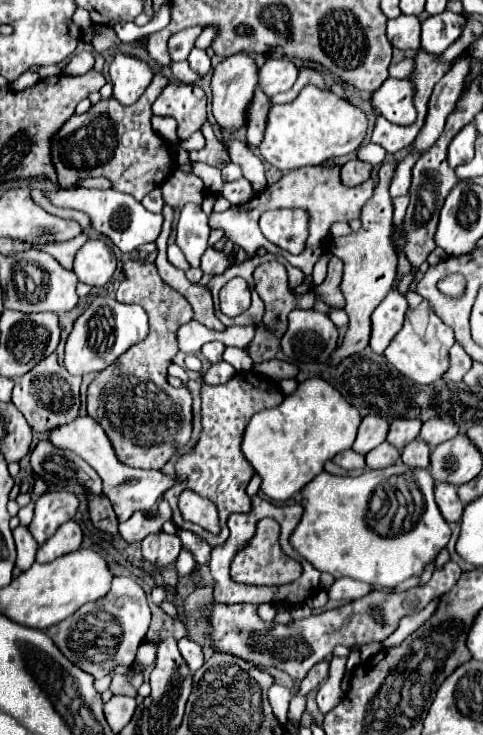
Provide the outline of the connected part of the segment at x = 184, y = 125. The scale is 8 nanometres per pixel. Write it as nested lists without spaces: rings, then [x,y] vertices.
[[[170,83],[152,105],[154,115],[170,115],[178,121],[178,139],[186,141],[206,123],[206,93],[196,83]]]

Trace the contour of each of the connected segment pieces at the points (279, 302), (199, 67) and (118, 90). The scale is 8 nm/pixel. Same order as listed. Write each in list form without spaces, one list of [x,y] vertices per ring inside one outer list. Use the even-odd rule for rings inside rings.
[[[266,261],[266,263],[258,265],[256,271],[254,271],[254,281],[256,281],[256,293],[260,295],[260,299],[266,305],[266,315],[264,315],[262,323],[266,327],[270,327],[270,331],[276,333],[276,335],[282,335],[286,331],[286,317],[288,317],[290,311],[294,311],[294,309],[310,309],[314,305],[314,293],[306,293],[306,295],[300,295],[300,297],[290,293],[286,269],[278,261]]]
[[[192,49],[192,53],[190,53],[190,57],[188,57],[188,63],[190,63],[190,67],[198,73],[198,75],[206,75],[208,71],[210,71],[210,57],[206,55],[206,51],[202,51],[202,49]]]
[[[116,55],[110,65],[110,81],[114,85],[116,101],[122,105],[132,105],[152,81],[152,69],[134,57]]]

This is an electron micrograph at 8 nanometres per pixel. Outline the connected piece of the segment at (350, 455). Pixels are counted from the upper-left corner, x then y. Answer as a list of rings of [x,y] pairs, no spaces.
[[[348,449],[348,451],[344,451],[344,453],[338,453],[334,459],[332,459],[338,467],[342,467],[342,469],[362,469],[362,467],[366,467],[366,461],[364,461],[364,455],[360,455],[360,453],[356,453],[356,451],[352,451],[352,449]]]

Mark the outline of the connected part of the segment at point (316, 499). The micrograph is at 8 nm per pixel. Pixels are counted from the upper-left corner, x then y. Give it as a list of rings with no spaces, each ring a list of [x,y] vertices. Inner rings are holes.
[[[402,461],[386,469],[366,469],[360,477],[322,471],[300,489],[300,505],[304,507],[304,515],[300,525],[292,531],[290,545],[318,571],[330,573],[336,579],[352,577],[378,587],[394,587],[408,577],[422,575],[424,565],[436,559],[438,551],[446,547],[450,539],[450,527],[436,507],[432,487],[434,479],[428,469],[412,469]],[[376,497],[382,499],[382,507],[378,511],[372,509],[372,501]]]

